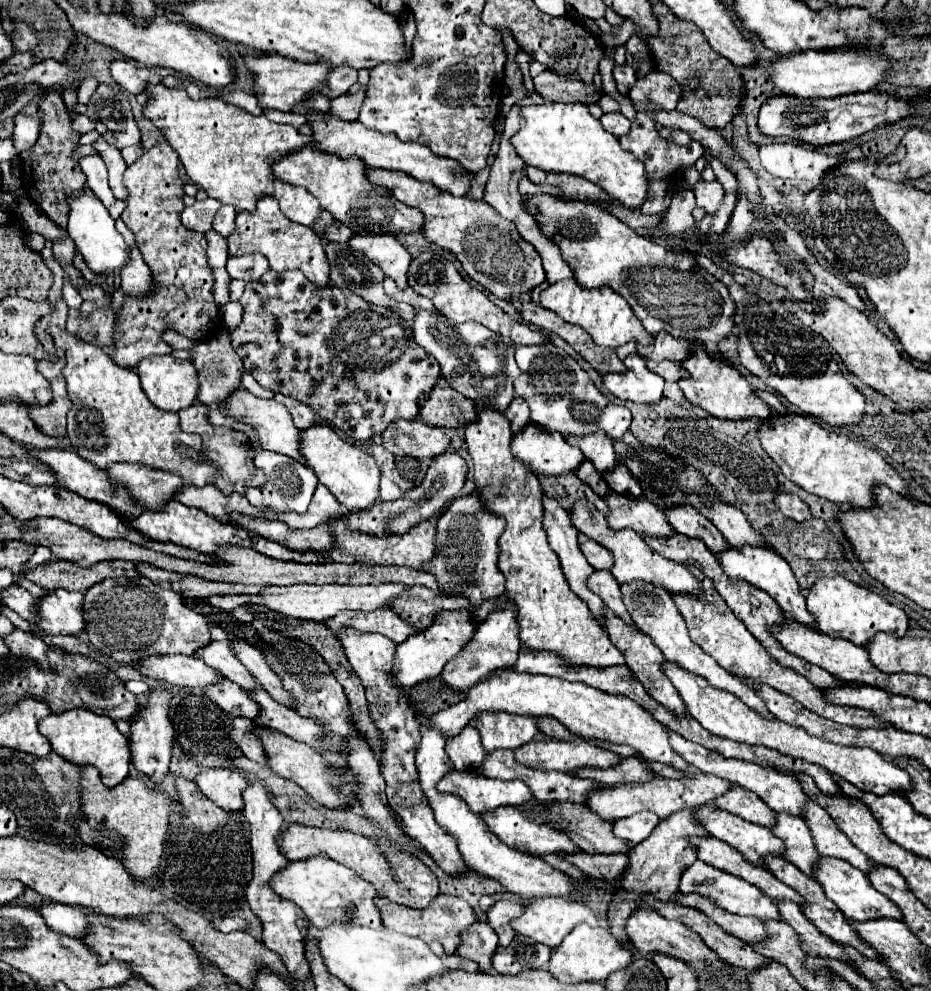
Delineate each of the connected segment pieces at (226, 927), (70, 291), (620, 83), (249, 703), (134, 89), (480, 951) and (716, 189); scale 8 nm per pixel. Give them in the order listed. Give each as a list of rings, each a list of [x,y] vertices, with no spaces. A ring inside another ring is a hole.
[[[215,918],[213,920],[215,928],[219,928],[221,932],[233,932],[233,930],[247,930],[249,922],[243,918]]]
[[[67,280],[67,282],[65,282],[65,286],[63,286],[63,300],[65,300],[65,304],[67,304],[69,308],[77,308],[77,306],[81,306],[81,304],[83,304],[83,300],[81,300],[79,292],[71,286],[71,282],[69,282],[69,280]]]
[[[615,66],[613,68],[613,78],[617,82],[617,90],[621,94],[627,94],[631,90],[631,86],[637,82],[637,74],[633,66]]]
[[[225,680],[221,684],[211,684],[203,688],[203,694],[219,704],[229,716],[245,716],[255,720],[259,716],[259,704],[255,704],[249,690],[239,688],[239,684]]]
[[[115,60],[113,64],[111,64],[111,76],[113,76],[113,80],[119,84],[119,86],[123,86],[129,94],[141,94],[141,92],[145,92],[145,88],[147,88],[147,82],[145,82],[145,78],[141,78],[141,74],[139,74],[139,68],[135,66],[135,64],[131,64],[131,62],[125,62],[125,60]]]
[[[477,922],[463,932],[463,940],[461,940],[461,946],[457,948],[457,954],[477,962],[483,972],[489,972],[495,950],[497,950],[495,932],[491,930],[489,924]]]
[[[699,180],[695,186],[693,186],[693,192],[695,192],[695,198],[697,198],[697,206],[705,210],[705,214],[713,214],[717,212],[719,204],[723,202],[723,186],[719,182],[703,182]]]

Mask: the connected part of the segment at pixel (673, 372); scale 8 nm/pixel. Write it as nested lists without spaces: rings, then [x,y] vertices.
[[[647,360],[647,368],[651,368],[655,374],[663,376],[667,382],[677,382],[681,378],[687,378],[687,370],[681,364],[675,364],[669,360],[661,360],[661,362]]]

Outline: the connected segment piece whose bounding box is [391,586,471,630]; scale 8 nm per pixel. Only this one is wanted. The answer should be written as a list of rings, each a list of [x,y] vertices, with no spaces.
[[[423,586],[409,588],[391,604],[393,612],[399,612],[399,616],[403,616],[407,622],[419,624],[423,630],[433,624],[439,612],[461,608],[471,608],[471,602],[465,596],[445,596]]]

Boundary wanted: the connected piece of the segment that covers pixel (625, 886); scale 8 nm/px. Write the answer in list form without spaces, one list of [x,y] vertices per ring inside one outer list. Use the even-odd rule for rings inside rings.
[[[699,808],[671,814],[667,820],[663,820],[655,828],[655,832],[651,832],[649,838],[639,842],[635,846],[635,850],[629,852],[629,868],[619,880],[621,892],[613,896],[617,906],[609,910],[609,928],[613,932],[613,936],[619,938],[621,942],[629,940],[625,930],[623,930],[623,926],[625,926],[625,920],[627,920],[629,912],[633,912],[641,904],[639,902],[639,894],[649,892],[649,894],[653,894],[659,900],[669,900],[671,894],[679,890],[679,880],[681,880],[683,870],[697,860],[697,852],[695,852],[695,846],[691,844],[691,838],[695,838],[695,836],[697,838],[709,838],[711,836],[703,828],[703,824],[697,824],[699,822],[699,820],[695,820],[695,812],[697,810]]]

